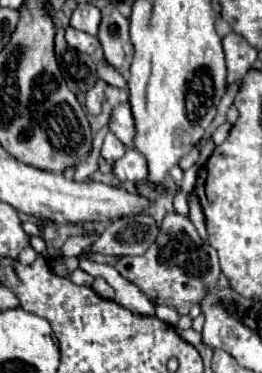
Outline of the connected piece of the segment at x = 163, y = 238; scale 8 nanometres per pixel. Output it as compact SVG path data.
M165 216L157 240L147 248L143 256L123 256L115 264L117 272L141 288L141 292L153 304L165 304L175 308L179 314L189 314L191 306L197 304L207 288L217 284L221 274L215 248L205 242L187 216Z

